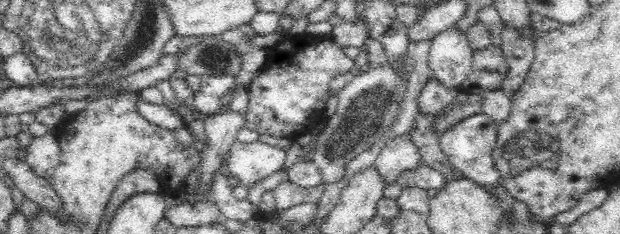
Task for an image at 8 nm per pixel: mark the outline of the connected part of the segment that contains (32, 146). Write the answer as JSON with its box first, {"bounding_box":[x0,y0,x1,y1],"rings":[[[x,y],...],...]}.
{"bounding_box":[26,132,62,177],"rings":[[[55,132],[43,137],[34,137],[26,148],[27,163],[39,177],[54,170],[60,164],[62,149]]]}

